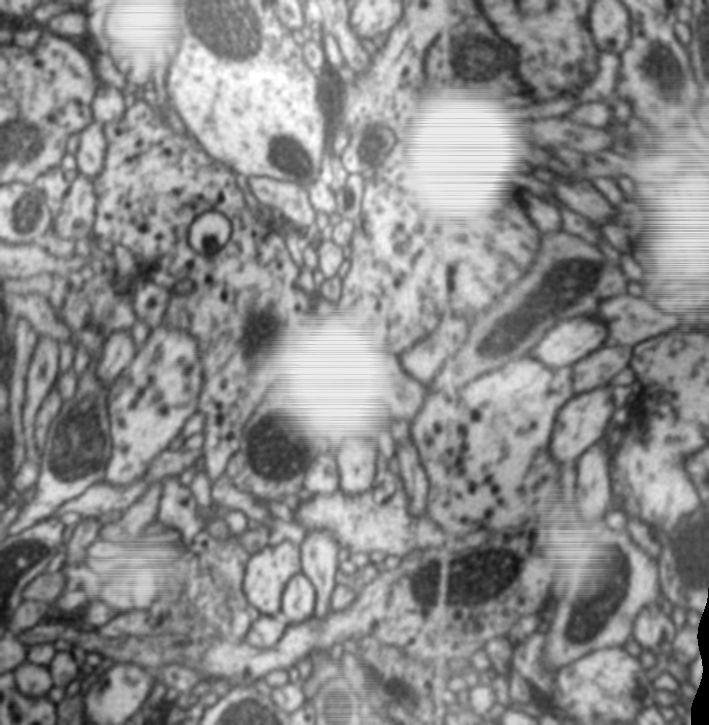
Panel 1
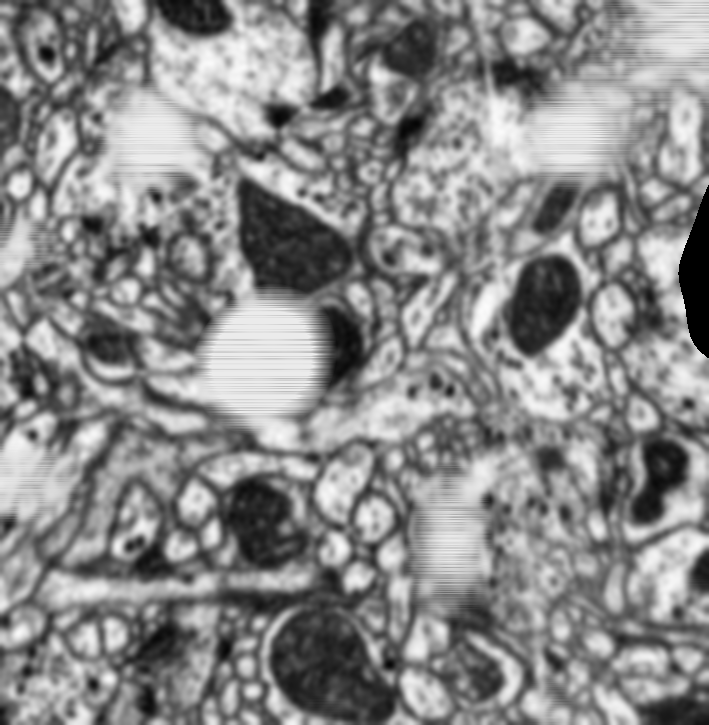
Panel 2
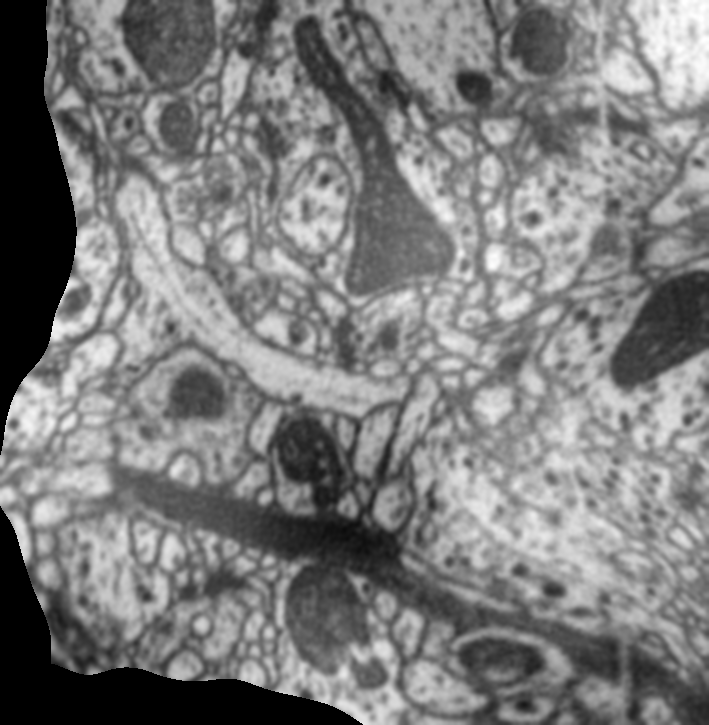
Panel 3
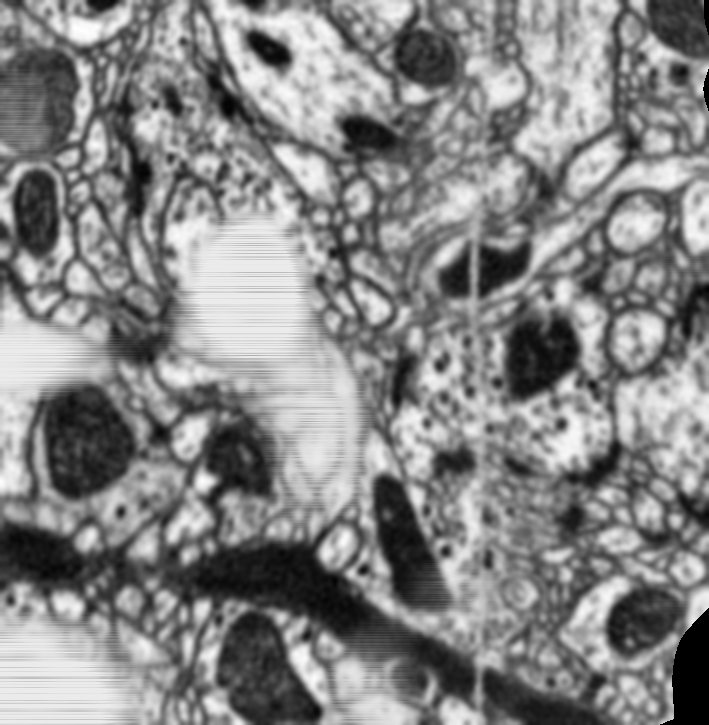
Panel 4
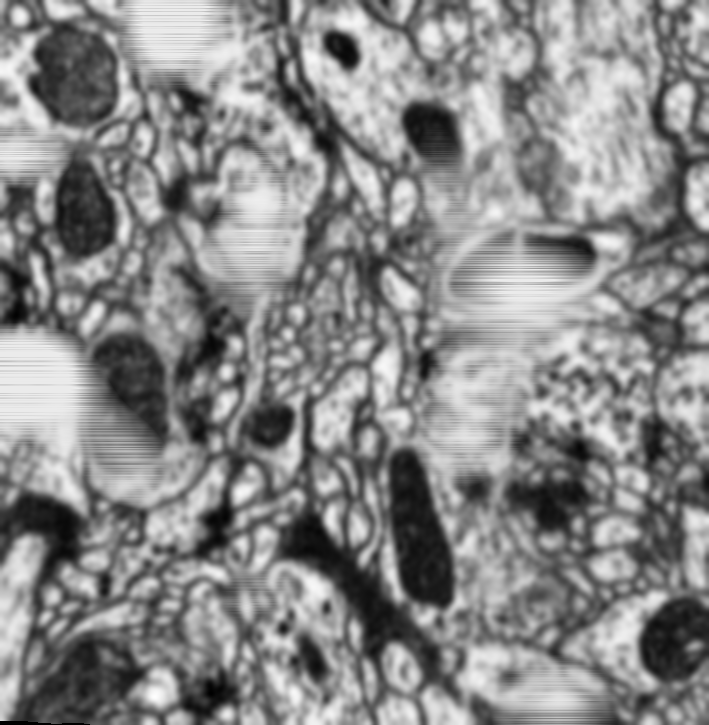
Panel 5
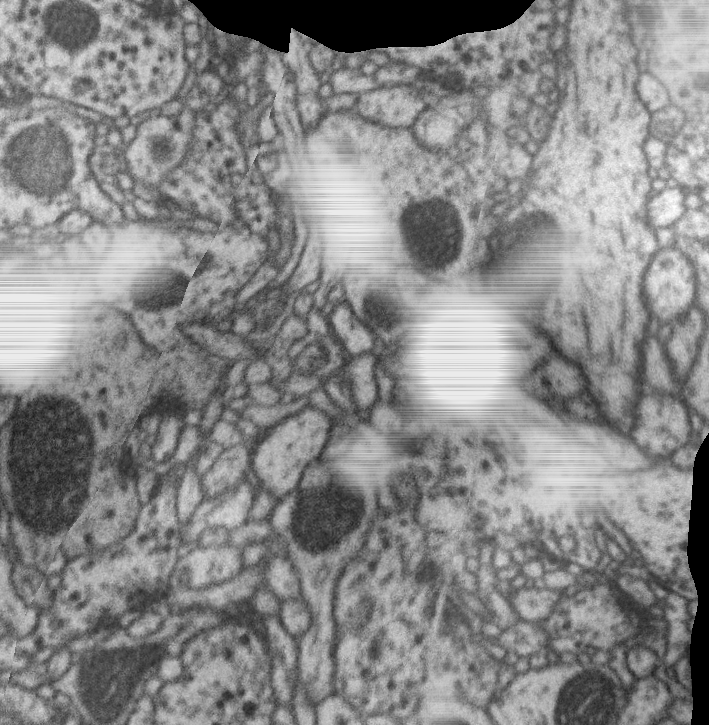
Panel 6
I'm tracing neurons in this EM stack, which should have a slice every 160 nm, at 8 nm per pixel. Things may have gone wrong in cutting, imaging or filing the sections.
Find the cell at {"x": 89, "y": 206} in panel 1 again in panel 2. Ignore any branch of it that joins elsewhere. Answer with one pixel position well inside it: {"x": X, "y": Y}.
{"x": 5, "y": 265}

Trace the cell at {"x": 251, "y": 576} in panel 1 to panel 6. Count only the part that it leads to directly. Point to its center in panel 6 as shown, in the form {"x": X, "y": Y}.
{"x": 284, "y": 448}

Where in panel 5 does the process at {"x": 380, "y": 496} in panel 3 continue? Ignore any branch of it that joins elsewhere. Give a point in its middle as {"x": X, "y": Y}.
{"x": 358, "y": 527}

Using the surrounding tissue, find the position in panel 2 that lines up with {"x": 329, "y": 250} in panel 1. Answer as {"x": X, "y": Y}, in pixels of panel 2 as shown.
{"x": 361, "y": 161}

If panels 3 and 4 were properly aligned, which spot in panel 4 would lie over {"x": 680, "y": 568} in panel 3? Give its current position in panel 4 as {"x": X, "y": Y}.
{"x": 544, "y": 586}

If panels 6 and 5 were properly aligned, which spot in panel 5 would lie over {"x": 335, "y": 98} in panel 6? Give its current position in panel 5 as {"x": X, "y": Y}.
{"x": 340, "y": 4}

